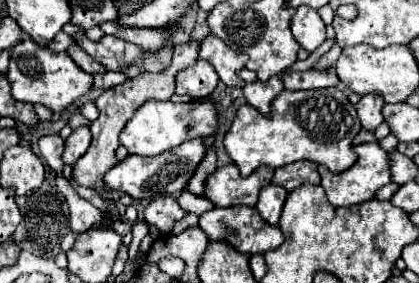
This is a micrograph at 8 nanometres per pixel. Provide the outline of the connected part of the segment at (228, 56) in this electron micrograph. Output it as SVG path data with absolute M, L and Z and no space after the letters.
M206 35L200 41L200 59L210 61L216 67L216 71L220 75L220 81L224 81L230 87L242 87L242 79L238 77L238 71L246 63L244 53L232 51L216 35Z

